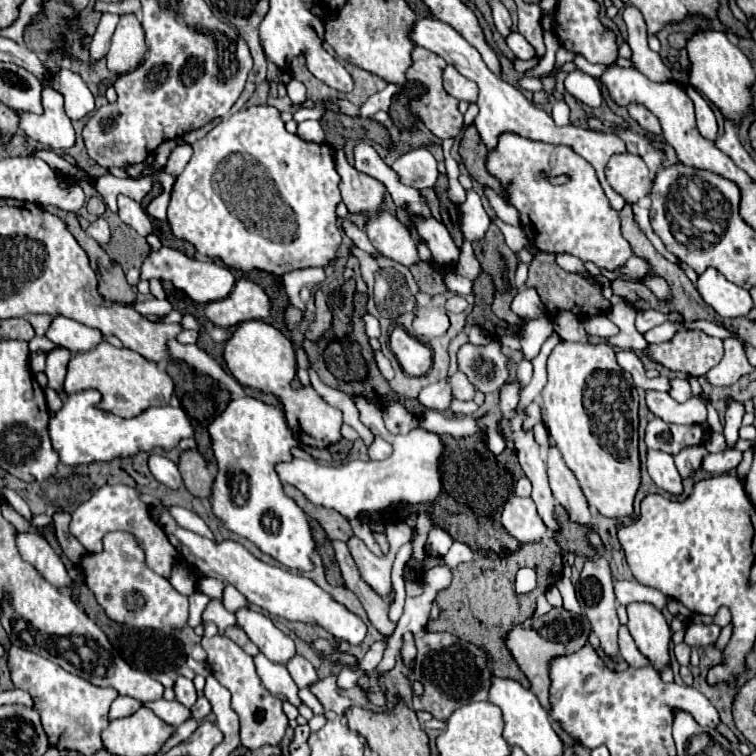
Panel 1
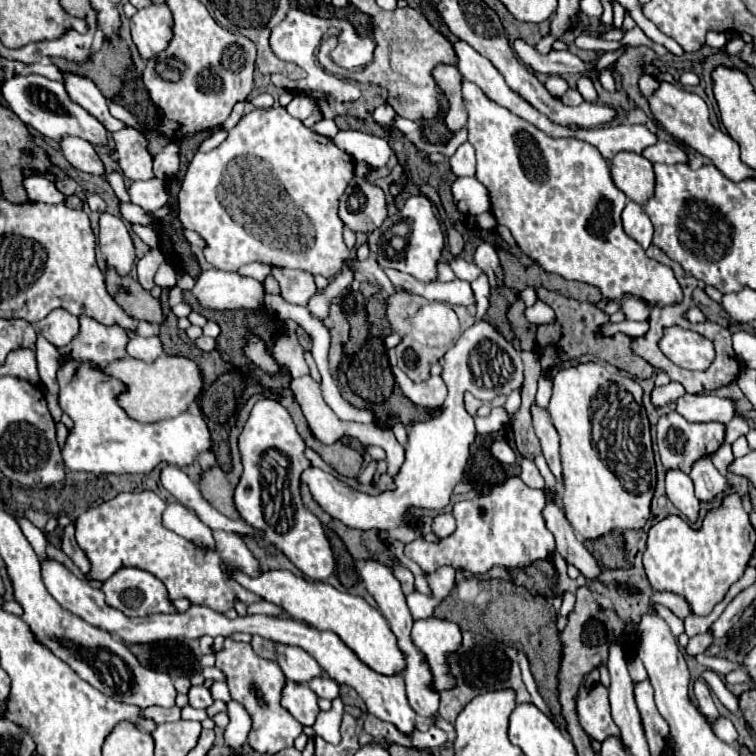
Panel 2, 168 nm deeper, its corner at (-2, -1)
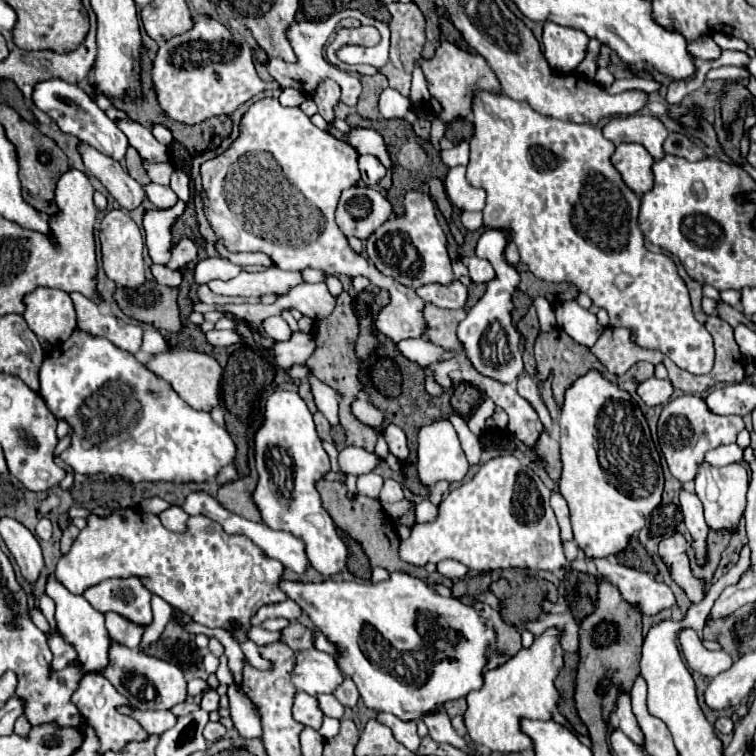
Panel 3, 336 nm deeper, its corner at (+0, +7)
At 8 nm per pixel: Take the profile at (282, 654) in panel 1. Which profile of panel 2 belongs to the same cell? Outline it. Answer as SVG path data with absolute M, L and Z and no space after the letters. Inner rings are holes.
M277 645L277 663L281 665L285 677L293 683L309 683L315 677L323 675L321 665L301 647L289 647L289 645Z

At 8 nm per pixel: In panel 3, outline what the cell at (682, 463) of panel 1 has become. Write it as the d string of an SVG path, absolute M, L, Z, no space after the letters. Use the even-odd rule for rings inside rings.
M709 463L699 465L699 473L695 477L695 493L699 495L705 519L711 529L727 529L735 531L743 511L745 511L745 495L747 495L747 471L741 463L731 463L725 467L715 467Z

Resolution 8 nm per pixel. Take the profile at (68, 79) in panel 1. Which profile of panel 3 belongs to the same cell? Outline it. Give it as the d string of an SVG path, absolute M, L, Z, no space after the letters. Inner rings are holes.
M117 119L115 125L125 133L125 137L129 139L129 145L135 147L143 159L153 163L169 161L169 149L153 137L149 127L143 127L141 123L131 119Z

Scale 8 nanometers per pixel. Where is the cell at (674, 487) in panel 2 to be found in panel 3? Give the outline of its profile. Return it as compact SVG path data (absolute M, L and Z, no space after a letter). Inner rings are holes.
M681 489L679 493L679 503L681 503L681 511L683 511L683 519L685 525L693 537L693 545L699 551L697 555L697 563L703 565L705 563L705 537L707 537L707 523L703 517L703 507L701 501L695 493L689 493L687 489Z

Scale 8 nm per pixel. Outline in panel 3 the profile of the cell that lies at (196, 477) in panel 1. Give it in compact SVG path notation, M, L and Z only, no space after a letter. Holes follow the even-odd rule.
M251 469L251 473L247 477L233 479L229 483L225 483L223 487L219 487L217 501L231 513L237 513L249 521L259 521L261 519L259 511L251 501L255 483L257 483L257 473Z

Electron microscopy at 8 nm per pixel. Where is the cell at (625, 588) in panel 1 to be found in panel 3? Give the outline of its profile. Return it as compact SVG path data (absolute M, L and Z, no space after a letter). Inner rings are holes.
M681 629L679 643L689 669L705 677L715 677L733 665L733 659L725 651L709 651L693 629Z

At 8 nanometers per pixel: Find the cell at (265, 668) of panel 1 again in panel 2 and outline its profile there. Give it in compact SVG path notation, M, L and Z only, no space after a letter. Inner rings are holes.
M287 681L283 689L283 699L281 705L301 723L311 727L319 715L319 705L317 705L317 695L311 691L309 685L291 685Z

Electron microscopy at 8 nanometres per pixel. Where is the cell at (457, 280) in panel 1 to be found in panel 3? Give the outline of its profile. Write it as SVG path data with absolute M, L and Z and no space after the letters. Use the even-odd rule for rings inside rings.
M453 279L449 285L421 285L421 289L415 291L425 303L433 303L443 309L459 309L467 299L467 287L459 279Z

